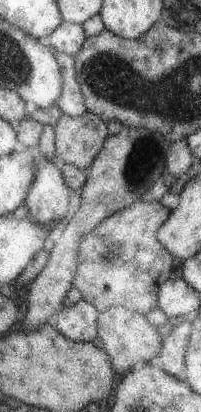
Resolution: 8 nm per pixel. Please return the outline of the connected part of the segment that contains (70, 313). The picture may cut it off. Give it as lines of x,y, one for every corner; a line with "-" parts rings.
80,298
69,307
60,309
47,322
62,336
73,341
93,341
97,336
97,318
99,311

